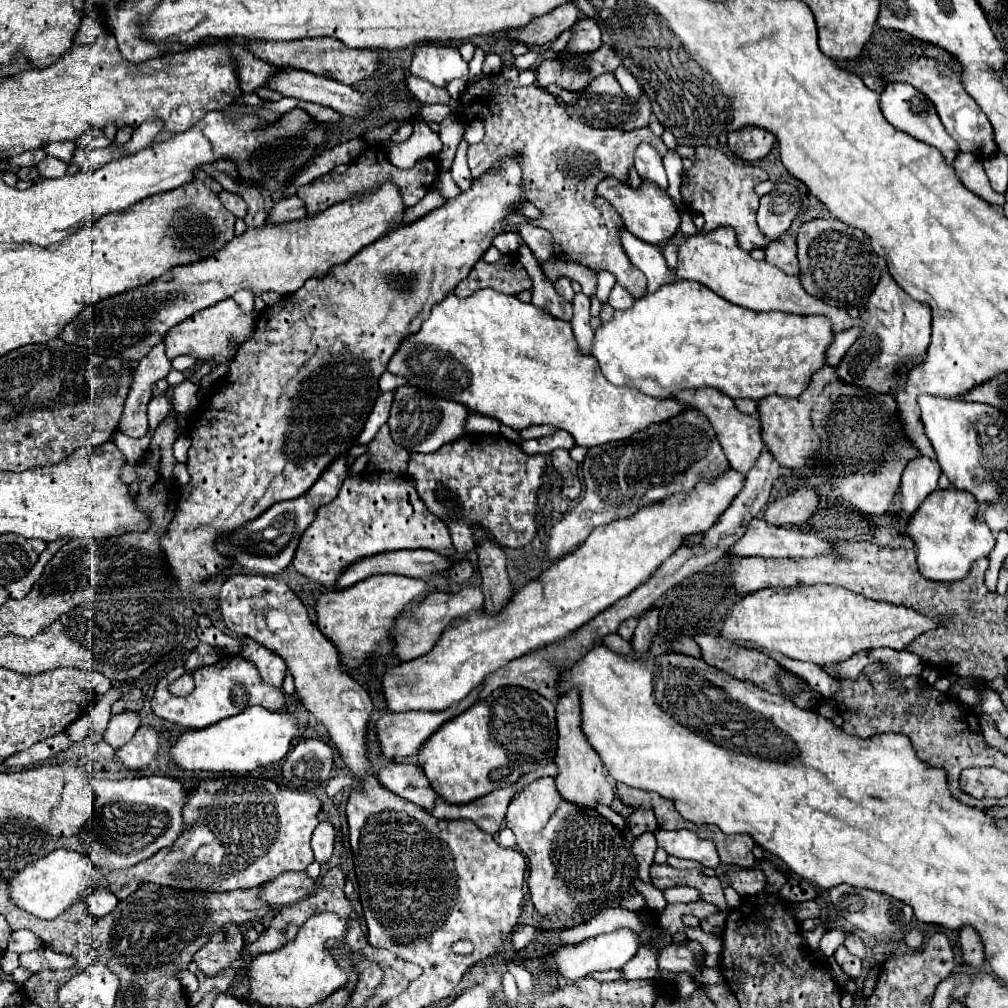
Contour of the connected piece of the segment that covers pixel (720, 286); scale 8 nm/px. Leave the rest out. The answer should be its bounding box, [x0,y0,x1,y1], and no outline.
[677,227,859,333]

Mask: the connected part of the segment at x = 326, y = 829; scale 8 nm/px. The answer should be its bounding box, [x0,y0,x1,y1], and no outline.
[311,823,335,863]

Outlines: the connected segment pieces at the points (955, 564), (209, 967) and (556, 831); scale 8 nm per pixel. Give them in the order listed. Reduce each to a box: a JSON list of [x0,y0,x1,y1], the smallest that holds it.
[[907,487,995,581],[193,925,243,975],[505,777,629,917]]

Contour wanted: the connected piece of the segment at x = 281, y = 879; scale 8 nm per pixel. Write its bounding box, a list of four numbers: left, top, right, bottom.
[261,871,317,907]

